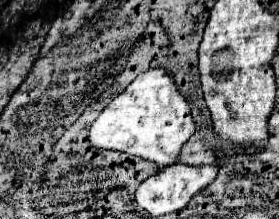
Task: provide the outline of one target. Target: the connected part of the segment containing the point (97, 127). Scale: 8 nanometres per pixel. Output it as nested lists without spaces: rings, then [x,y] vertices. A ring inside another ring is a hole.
[[[152,68],[140,74],[104,108],[104,112],[92,124],[88,140],[96,148],[118,150],[136,156],[162,156],[174,152],[174,148],[182,148],[194,130],[196,122],[186,96],[178,90],[166,68]]]

